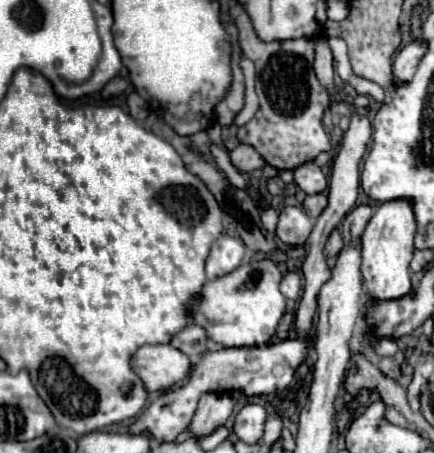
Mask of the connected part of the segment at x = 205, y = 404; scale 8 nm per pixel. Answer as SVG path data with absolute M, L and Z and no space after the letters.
M206 392L206 394L202 394L202 398L198 402L198 410L196 410L196 414L194 414L192 422L190 422L190 432L192 434L198 432L198 436L210 434L214 428L222 426L228 420L228 416L232 414L232 410L234 410L232 392Z

